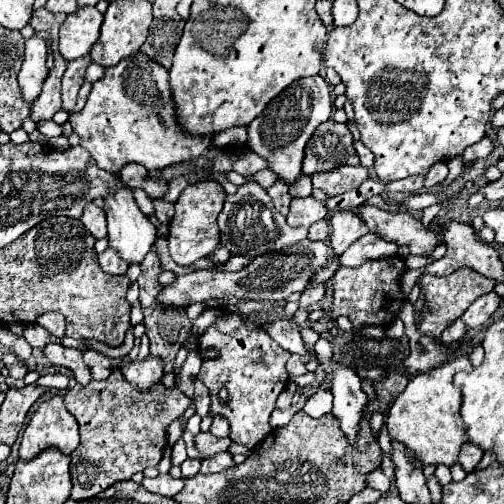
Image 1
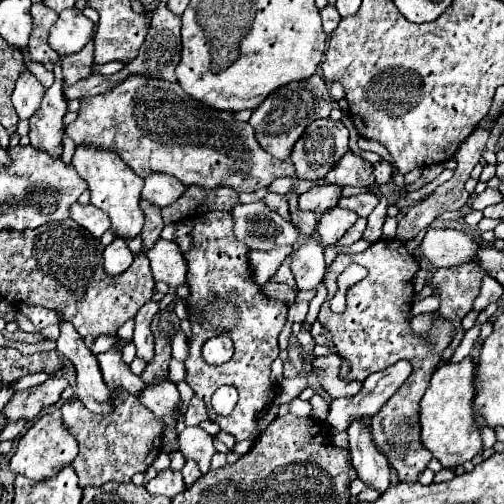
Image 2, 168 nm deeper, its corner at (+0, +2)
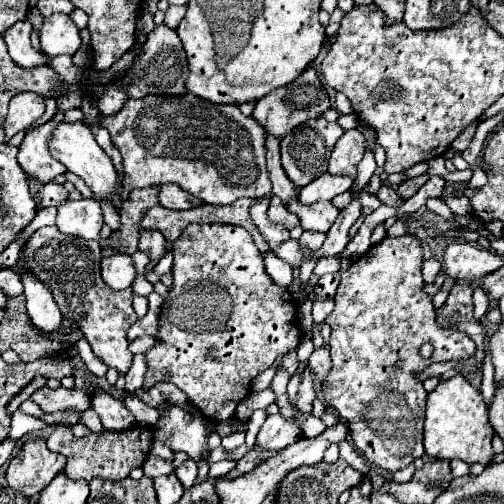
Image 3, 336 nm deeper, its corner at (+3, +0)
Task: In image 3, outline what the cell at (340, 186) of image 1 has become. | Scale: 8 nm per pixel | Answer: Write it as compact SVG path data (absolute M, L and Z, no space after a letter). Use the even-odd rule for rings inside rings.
M351 129L335 143L331 159L329 159L329 173L331 175L347 175L357 181L357 165L361 163L365 153L365 137L361 131Z

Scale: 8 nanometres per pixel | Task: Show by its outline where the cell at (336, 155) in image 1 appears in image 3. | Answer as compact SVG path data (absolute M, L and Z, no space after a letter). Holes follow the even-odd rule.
M325 117L309 119L301 127L295 127L289 135L285 135L281 139L281 163L283 163L287 177L297 187L305 187L305 183L311 183L313 179L317 179L317 175L327 173L329 155L337 143L337 139L341 139L343 133L345 131L341 129L339 123L329 123Z

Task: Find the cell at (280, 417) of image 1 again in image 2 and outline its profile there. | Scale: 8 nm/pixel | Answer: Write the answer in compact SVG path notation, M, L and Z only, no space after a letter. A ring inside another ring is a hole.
M314 395L312 397L312 403L314 403L314 419L320 419L320 421L326 421L328 417L328 401L322 397L322 395Z

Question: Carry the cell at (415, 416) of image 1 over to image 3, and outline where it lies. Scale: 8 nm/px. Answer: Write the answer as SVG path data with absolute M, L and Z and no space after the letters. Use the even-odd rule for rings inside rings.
M455 375L447 381L441 381L435 391L427 395L427 413L425 413L425 453L437 459L461 459L465 463L483 463L489 465L493 457L491 449L493 429L487 421L487 405L483 403L481 393L463 377Z

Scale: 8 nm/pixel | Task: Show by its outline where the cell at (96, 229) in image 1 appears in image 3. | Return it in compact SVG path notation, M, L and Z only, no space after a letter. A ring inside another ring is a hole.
M95 199L67 201L57 207L57 223L61 233L77 235L83 239L99 239L103 227L101 205Z

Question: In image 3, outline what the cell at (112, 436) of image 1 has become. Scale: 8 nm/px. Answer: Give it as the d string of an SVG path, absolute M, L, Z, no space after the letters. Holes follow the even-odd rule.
M57 423L53 433L47 439L47 447L51 451L59 451L61 455L67 457L65 473L69 479L73 479L73 481L83 479L89 483L95 477L111 479L111 481L121 481L121 479L129 477L131 469L141 467L145 463L149 449L151 449L151 441L153 441L151 427L141 425L141 423L135 423L133 427L129 427L125 431L101 431L101 435L89 433L85 437L75 437L69 425Z

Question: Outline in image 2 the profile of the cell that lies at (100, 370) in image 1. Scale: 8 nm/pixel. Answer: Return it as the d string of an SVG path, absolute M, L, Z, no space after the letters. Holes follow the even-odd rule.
M110 349L106 353L96 355L102 375L104 375L104 383L114 391L114 389L124 389L130 395L138 395L140 387L144 387L144 383L138 379L138 375L134 375L130 371L130 367L122 361L120 351L118 349Z

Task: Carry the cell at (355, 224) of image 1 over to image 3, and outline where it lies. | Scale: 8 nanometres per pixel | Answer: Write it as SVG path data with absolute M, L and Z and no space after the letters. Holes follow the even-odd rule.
M299 199L291 201L287 205L291 213L295 213L301 219L301 227L305 231L319 231L319 233L329 233L331 225L339 217L339 209L331 201L321 201L313 205L303 205Z

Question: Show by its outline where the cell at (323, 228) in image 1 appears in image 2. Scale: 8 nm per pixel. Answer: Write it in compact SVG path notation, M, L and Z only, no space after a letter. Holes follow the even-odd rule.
M288 193L288 195L286 195L286 199L288 199L288 203L290 203L292 223L300 229L302 237L308 239L308 237L312 237L312 233L314 233L314 227L316 227L316 215L314 215L312 211L300 211L300 209L298 209L298 203L294 201L296 197L300 197L300 195L298 195L298 193Z

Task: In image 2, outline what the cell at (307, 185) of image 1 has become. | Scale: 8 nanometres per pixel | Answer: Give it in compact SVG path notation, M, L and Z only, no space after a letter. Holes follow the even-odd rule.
M132 75L124 83L116 85L106 95L86 97L80 103L78 119L66 127L70 139L78 143L90 143L96 147L104 147L108 151L120 153L122 161L138 175L148 177L150 173L168 173L180 179L186 187L196 185L202 189L230 187L238 193L256 191L260 187L268 187L278 177L293 177L295 168L290 161L280 161L266 153L258 141L254 127L250 123L242 123L234 119L234 113L212 109L182 91L178 83L168 81L150 81L144 75Z

